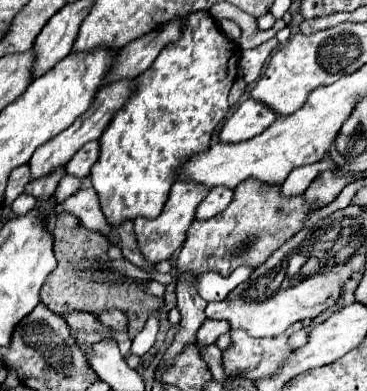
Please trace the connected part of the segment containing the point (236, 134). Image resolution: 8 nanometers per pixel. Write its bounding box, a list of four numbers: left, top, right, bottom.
[218,99,276,143]

